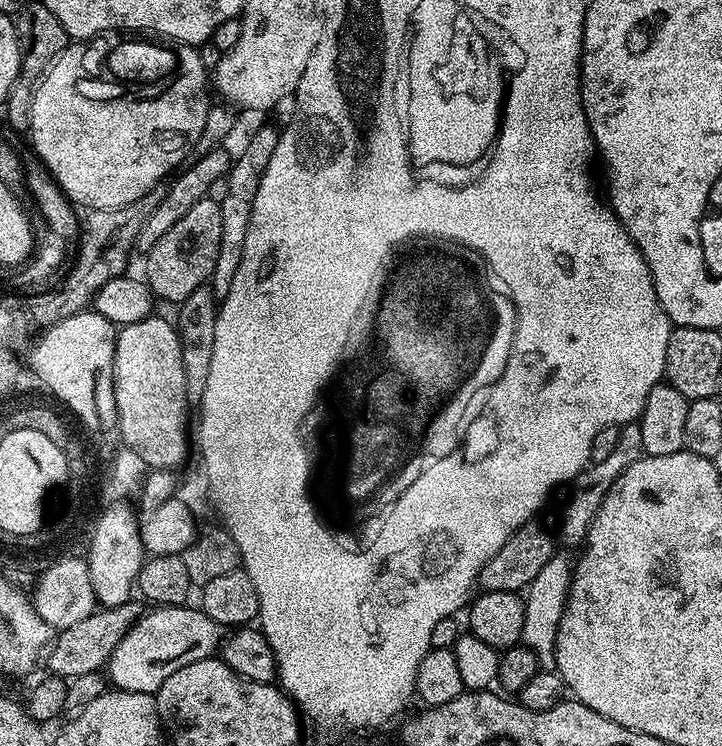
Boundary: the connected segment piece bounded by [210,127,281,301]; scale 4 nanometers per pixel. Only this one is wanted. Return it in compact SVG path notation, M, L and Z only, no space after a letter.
M260 128L244 144L240 157L231 161L227 173L226 198L219 204L222 210L222 246L218 246L218 262L214 262L210 287L217 301L230 294L230 285L234 282L234 274L238 274L238 266L242 262L242 246L246 246L246 230L250 230L250 214L254 210L254 197L258 195L258 186L262 182L262 174L266 174L266 166L270 166L270 158L274 155L274 146L278 146L281 129Z

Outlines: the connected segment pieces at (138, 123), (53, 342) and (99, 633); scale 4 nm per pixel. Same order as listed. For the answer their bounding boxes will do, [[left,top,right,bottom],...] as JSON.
[[30,46,210,210],[26,310,118,429],[46,602,142,678]]

